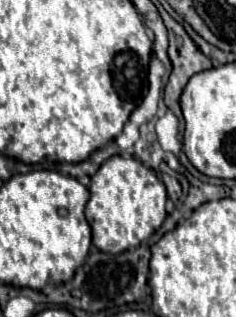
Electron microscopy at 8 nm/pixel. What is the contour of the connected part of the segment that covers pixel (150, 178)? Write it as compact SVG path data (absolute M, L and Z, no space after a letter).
M112 156L92 176L90 200L86 204L86 218L92 228L92 244L102 252L118 254L140 246L150 238L166 218L166 188L154 170L146 168L136 158Z

